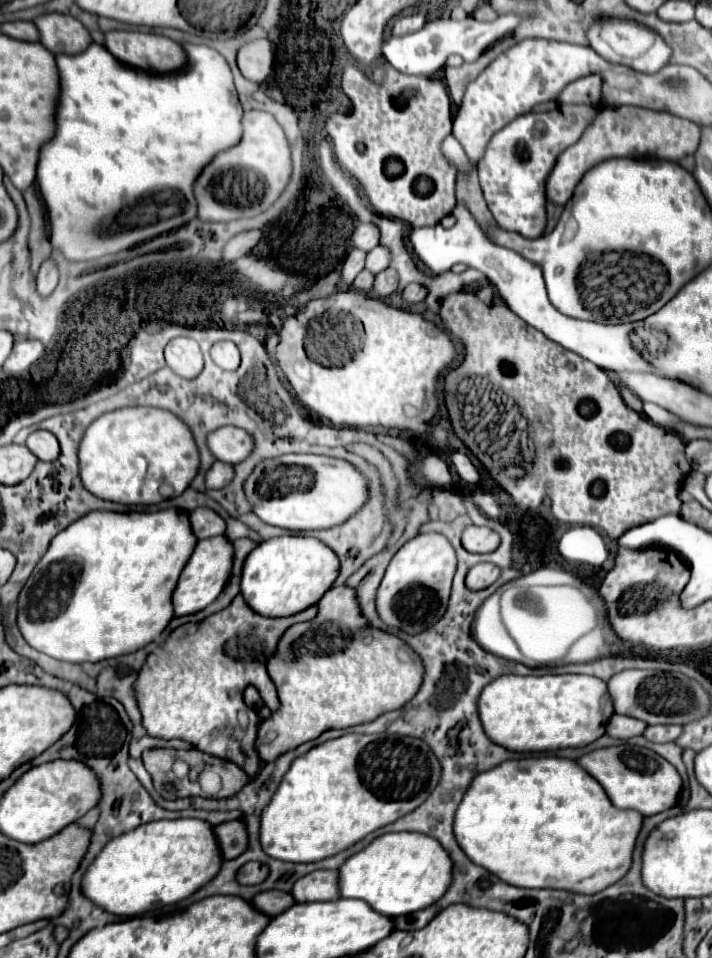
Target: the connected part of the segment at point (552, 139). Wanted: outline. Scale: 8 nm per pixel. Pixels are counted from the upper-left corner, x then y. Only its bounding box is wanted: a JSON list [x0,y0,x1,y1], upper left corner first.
[477,106,597,238]

